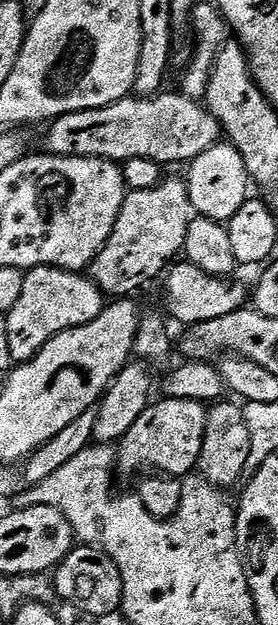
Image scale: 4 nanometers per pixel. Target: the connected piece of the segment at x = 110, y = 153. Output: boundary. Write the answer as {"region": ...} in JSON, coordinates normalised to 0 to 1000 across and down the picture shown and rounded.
{"region":[[[579,146],[554,154],[493,154],[464,150],[446,158],[396,170],[281,176],[183,194],[173,205],[169,242],[194,250],[291,250],[295,253],[353,253],[442,259],[468,253],[540,253],[583,266],[604,262],[673,264],[712,246],[755,240],[755,234],[795,229],[791,197],[755,182],[730,165],[683,158],[673,150],[647,154],[633,147]]]}

